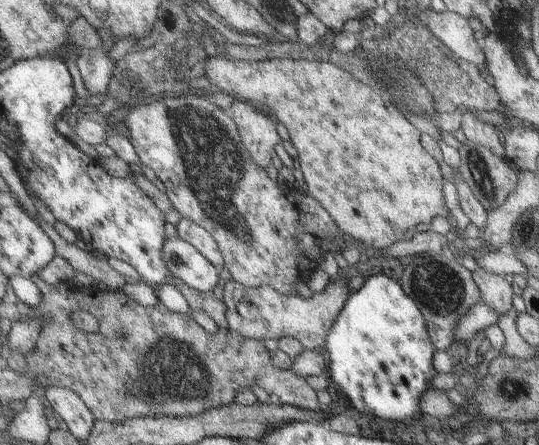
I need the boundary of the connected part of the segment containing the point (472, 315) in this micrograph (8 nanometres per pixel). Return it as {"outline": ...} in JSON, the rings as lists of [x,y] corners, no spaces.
{"outline":[[[483,303],[474,305],[457,321],[455,325],[455,342],[461,341],[469,345],[473,339],[487,329],[490,325],[497,324],[497,313]]]}

